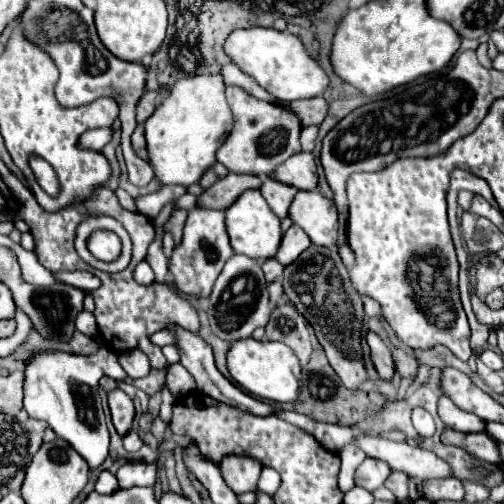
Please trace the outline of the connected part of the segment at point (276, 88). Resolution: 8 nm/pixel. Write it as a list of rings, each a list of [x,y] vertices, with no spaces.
[[[252,26],[246,30],[234,30],[230,32],[230,38],[226,38],[224,52],[244,74],[252,76],[264,90],[268,90],[280,102],[314,98],[322,94],[328,86],[326,72],[318,66],[318,62],[314,62],[306,54],[300,38],[278,32],[274,28]]]

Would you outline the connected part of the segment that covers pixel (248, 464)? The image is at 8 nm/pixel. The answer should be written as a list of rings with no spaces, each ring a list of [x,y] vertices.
[[[226,456],[220,464],[222,476],[226,484],[236,492],[236,494],[246,494],[256,490],[256,482],[262,472],[262,464],[254,458],[246,456]]]

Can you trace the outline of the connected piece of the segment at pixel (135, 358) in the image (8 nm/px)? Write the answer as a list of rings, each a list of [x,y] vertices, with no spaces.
[[[134,350],[134,352],[122,352],[118,356],[118,360],[120,360],[122,368],[128,372],[128,376],[132,379],[143,377],[146,374],[146,368],[150,367],[148,358],[144,352],[138,352],[138,350]]]

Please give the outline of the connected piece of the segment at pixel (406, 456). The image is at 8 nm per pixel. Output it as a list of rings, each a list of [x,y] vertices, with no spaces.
[[[362,436],[356,440],[358,446],[370,458],[384,460],[392,470],[404,472],[412,478],[442,478],[450,476],[450,468],[444,460],[440,460],[434,452],[424,450],[420,446],[410,446],[406,442],[390,442],[376,436]]]

